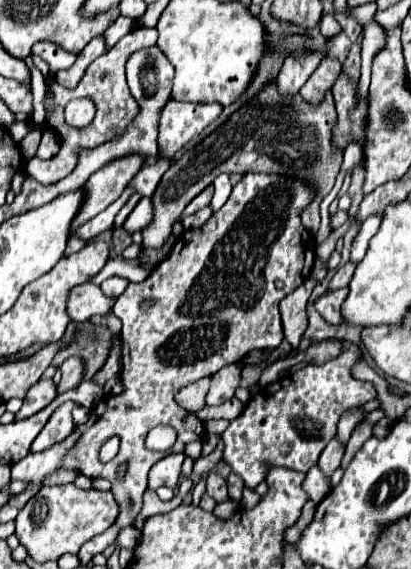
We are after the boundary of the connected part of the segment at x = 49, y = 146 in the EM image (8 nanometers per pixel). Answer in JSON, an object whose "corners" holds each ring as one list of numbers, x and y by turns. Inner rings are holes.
{"corners":[[50,128,44,131,35,156,40,159,50,159,58,153,60,149,60,138,54,132]]}

